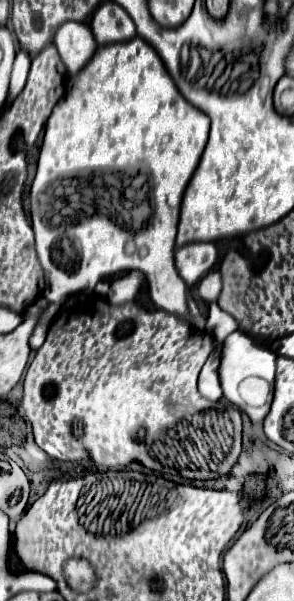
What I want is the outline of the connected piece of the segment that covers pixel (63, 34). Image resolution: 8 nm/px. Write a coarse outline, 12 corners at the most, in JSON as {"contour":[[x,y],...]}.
{"contour":[[61,24],[53,44],[69,76],[93,58],[91,28]]}

